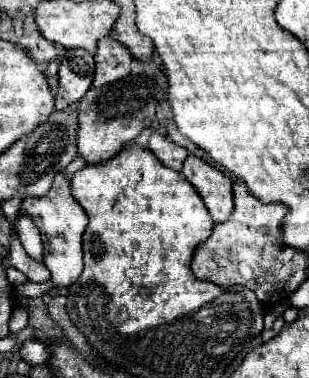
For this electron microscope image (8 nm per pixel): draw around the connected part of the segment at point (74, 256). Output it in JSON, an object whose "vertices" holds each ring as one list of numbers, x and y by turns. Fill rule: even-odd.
{"vertices":[[62,175,54,179,50,195,42,199,24,199,20,209,34,221,44,243,44,265,52,273,56,287,70,287,82,273,82,233,86,229,86,213,70,193,70,181]]}

